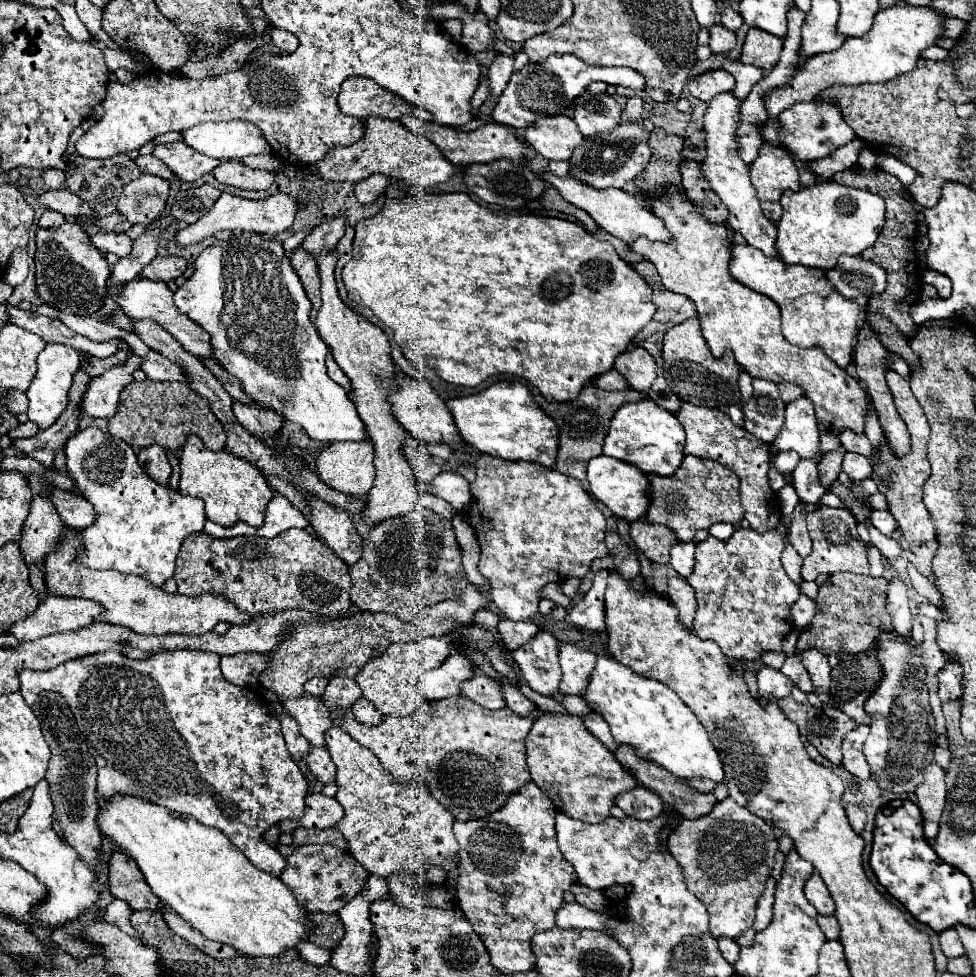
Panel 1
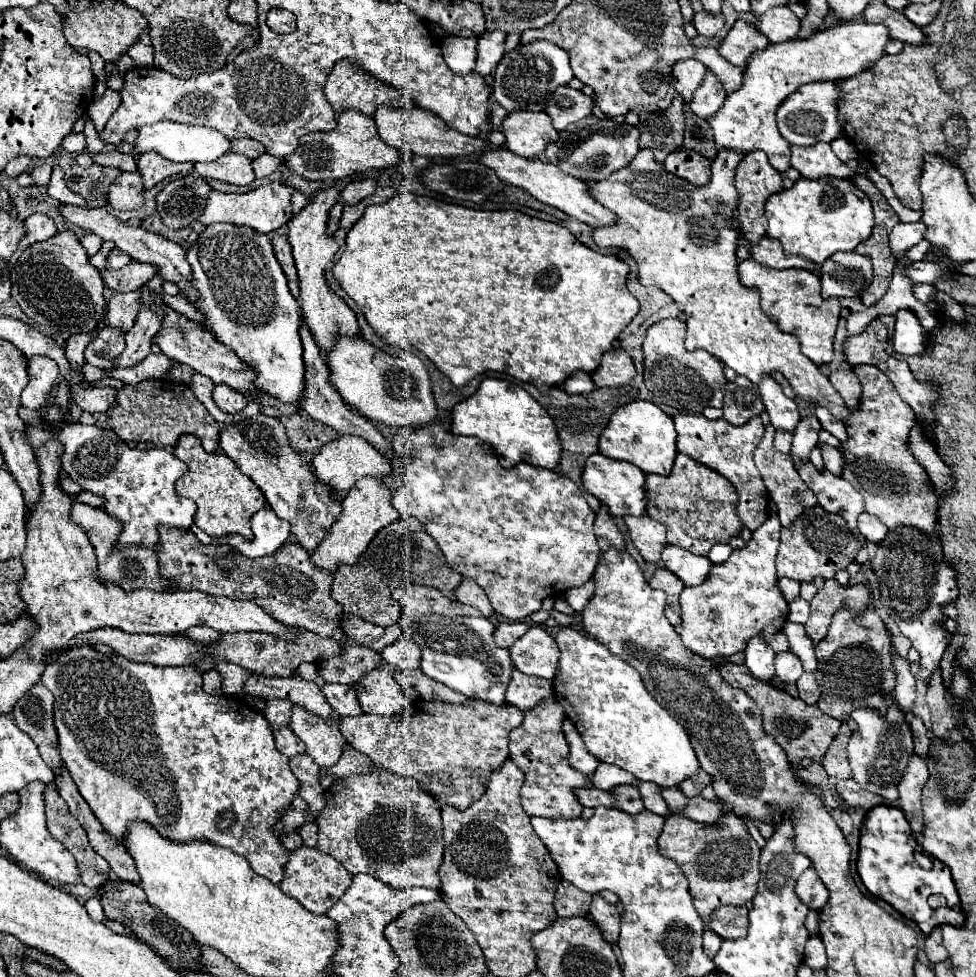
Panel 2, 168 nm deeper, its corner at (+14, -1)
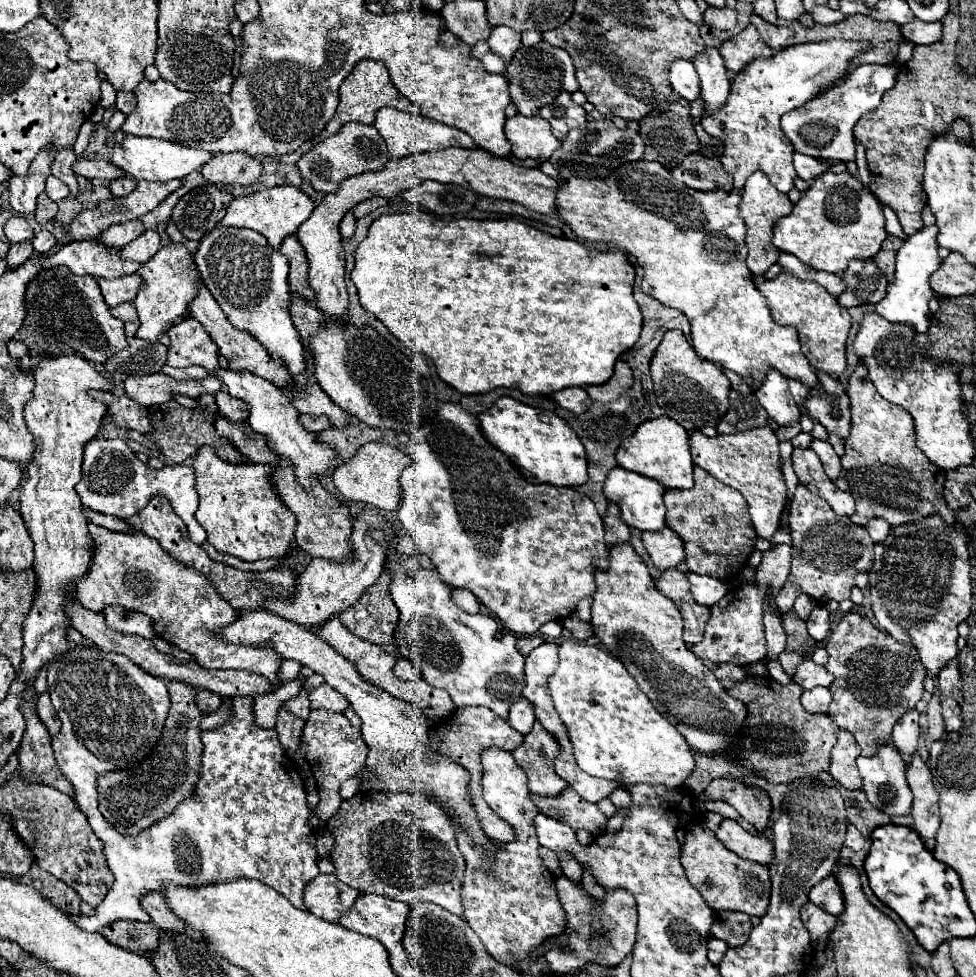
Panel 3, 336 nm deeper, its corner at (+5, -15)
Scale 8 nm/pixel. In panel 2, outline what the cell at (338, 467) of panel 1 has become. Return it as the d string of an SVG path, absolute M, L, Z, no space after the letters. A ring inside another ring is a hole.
M340 436L340 438L328 442L312 458L312 464L316 468L316 476L322 484L328 484L328 486L332 486L336 490L344 490L344 492L352 490L352 486L368 474L380 478L380 476L390 474L390 470L392 470L390 462L378 450L374 450L366 440L362 440L358 436Z

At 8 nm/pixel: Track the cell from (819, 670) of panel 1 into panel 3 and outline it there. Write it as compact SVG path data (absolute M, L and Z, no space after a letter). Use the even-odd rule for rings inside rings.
M829 688L805 690L801 696L801 704L807 712L823 712L825 714L831 704L831 692L829 692Z

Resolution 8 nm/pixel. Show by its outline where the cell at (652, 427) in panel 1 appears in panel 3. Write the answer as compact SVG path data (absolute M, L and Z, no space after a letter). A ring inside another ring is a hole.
M661 416L655 420L649 420L641 424L635 434L629 438L627 444L623 444L617 452L619 466L637 472L649 478L655 478L665 488L691 488L693 486L693 460L689 452L689 434L683 430L675 420Z

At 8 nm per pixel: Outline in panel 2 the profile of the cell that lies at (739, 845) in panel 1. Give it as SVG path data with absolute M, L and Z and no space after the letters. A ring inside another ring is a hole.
M724 812L718 824L700 824L684 816L668 814L658 838L658 848L660 854L674 860L688 878L690 894L704 928L710 928L712 914L720 906L744 906L756 894L760 848L744 820L732 812Z

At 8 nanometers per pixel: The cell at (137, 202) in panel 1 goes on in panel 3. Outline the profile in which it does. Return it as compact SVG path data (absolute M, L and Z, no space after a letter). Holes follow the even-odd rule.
M123 176L123 178L117 178L117 180L113 180L111 184L109 184L109 188L111 188L111 194L113 196L127 196L129 192L133 192L135 190L135 180L131 180L129 176Z

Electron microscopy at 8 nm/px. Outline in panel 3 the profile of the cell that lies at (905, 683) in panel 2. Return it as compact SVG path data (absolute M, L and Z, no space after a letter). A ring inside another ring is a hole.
M911 710L907 712L893 728L893 736L891 736L891 744L895 748L899 748L899 754L903 758L905 764L911 762L915 750L917 750L917 740L919 740L919 712Z

